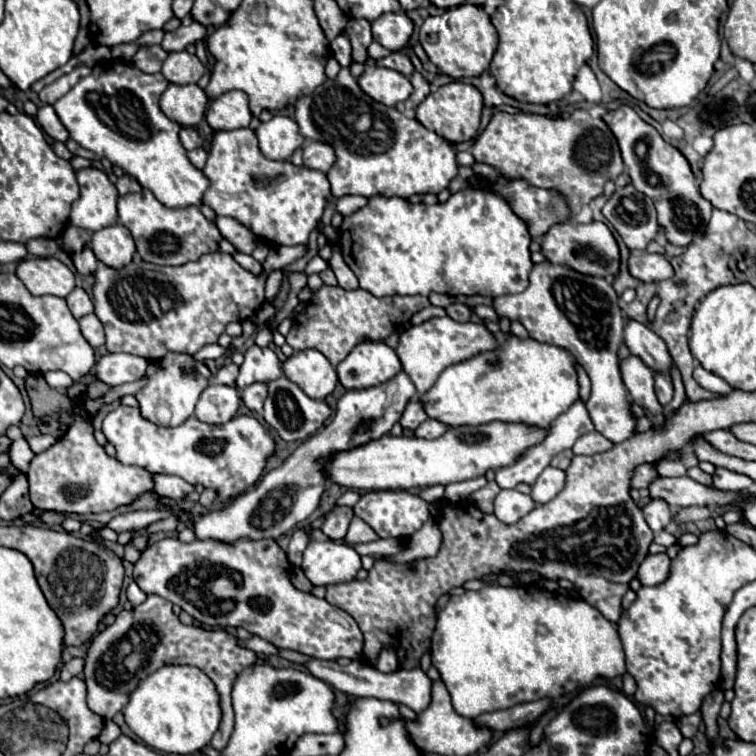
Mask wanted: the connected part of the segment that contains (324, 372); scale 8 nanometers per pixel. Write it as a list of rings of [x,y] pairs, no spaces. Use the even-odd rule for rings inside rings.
[[[299,350],[283,362],[283,374],[307,396],[323,400],[337,384],[337,372],[319,350]]]

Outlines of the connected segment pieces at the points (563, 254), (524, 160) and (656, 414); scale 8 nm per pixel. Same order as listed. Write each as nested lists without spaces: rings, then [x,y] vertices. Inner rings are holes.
[[[591,222],[591,224],[557,224],[553,226],[543,242],[541,248],[547,252],[547,260],[553,264],[569,266],[577,272],[589,274],[589,276],[601,276],[607,280],[613,280],[619,272],[619,248],[611,234],[611,230],[603,222]]]
[[[575,110],[571,118],[565,120],[553,120],[541,114],[497,112],[481,136],[475,140],[471,152],[477,162],[493,166],[501,176],[521,176],[533,186],[561,190],[571,204],[573,216],[583,204],[589,204],[603,192],[603,184],[607,180],[617,180],[617,176],[623,172],[623,160],[613,132],[601,118],[591,118],[587,110]]]
[[[631,354],[629,358],[621,360],[621,376],[625,388],[631,394],[631,400],[647,408],[649,416],[653,416],[657,420],[657,426],[661,426],[665,414],[661,412],[661,404],[657,402],[657,396],[653,392],[653,372],[647,368],[647,364]]]

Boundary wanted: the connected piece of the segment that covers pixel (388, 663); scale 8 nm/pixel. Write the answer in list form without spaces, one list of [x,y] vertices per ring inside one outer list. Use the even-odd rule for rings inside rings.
[[[383,648],[381,650],[381,656],[379,656],[379,662],[375,666],[379,672],[393,672],[399,668],[399,662],[397,662],[397,656],[393,652],[393,648]]]

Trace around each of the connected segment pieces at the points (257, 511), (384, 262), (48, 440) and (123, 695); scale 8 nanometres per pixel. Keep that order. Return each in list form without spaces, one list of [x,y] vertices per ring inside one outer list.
[[[399,372],[391,380],[371,386],[365,390],[349,390],[335,408],[329,424],[303,442],[279,468],[267,472],[255,488],[235,496],[231,502],[223,504],[219,510],[209,510],[199,516],[195,522],[195,534],[199,540],[219,540],[219,542],[237,542],[237,540],[277,540],[289,530],[297,528],[319,504],[321,494],[327,488],[323,474],[325,460],[345,448],[355,448],[369,440],[389,434],[391,426],[401,418],[407,402],[417,396],[415,384],[405,372]]]
[[[469,186],[459,190],[459,192],[455,192],[455,194],[451,194],[447,202],[437,202],[437,204],[431,204],[431,206],[423,204],[423,202],[411,204],[407,198],[401,198],[401,196],[387,198],[383,194],[375,194],[375,196],[369,198],[369,202],[363,208],[353,212],[351,216],[345,216],[341,226],[339,226],[339,250],[341,250],[341,256],[343,256],[345,264],[357,276],[359,286],[363,290],[371,292],[373,296],[395,296],[395,294],[401,294],[401,296],[415,296],[415,294],[429,296],[431,292],[439,292],[439,294],[447,294],[451,298],[473,296],[473,294],[497,298],[497,296],[505,296],[505,294],[523,292],[529,286],[529,272],[533,268],[529,244],[531,244],[531,236],[529,236],[525,224],[517,216],[513,216],[513,212],[511,212],[509,204],[505,204],[505,200],[501,200],[499,196],[495,196],[495,194],[487,192],[487,190],[475,190],[475,188],[469,188]]]
[[[40,434],[38,436],[27,437],[31,450],[37,454],[50,448],[59,437],[52,435]]]
[[[149,594],[147,600],[131,610],[121,610],[111,626],[99,632],[85,656],[85,684],[87,684],[87,704],[93,712],[103,718],[113,718],[125,708],[131,692],[149,674],[157,672],[165,664],[191,664],[201,668],[217,686],[223,708],[223,722],[211,740],[211,748],[223,750],[229,744],[233,722],[231,722],[231,684],[241,672],[241,668],[255,664],[257,654],[243,648],[239,640],[223,628],[205,630],[201,626],[181,624],[179,616],[173,612],[173,604],[157,594]]]

